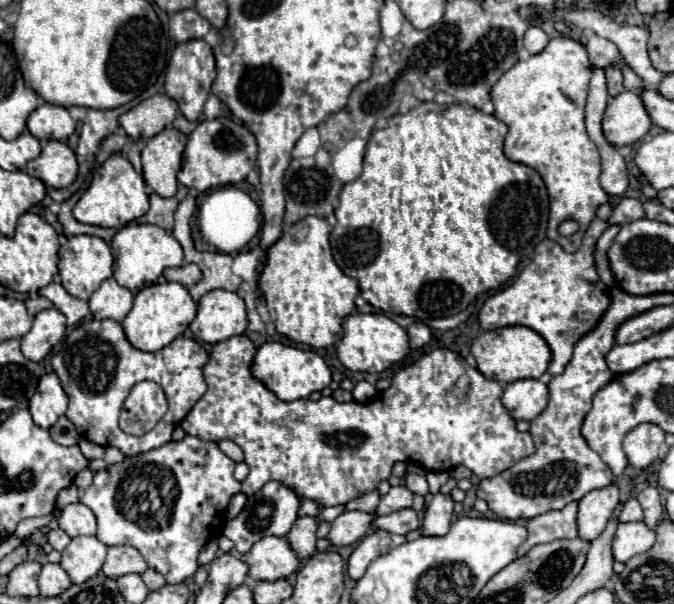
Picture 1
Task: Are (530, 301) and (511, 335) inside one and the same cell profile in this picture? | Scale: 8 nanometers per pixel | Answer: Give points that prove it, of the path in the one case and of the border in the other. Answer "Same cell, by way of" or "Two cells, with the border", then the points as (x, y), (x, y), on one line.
Two cells, with the border (482, 330), (495, 330), (496, 328), (504, 328), (504, 326), (527, 326), (532, 328), (534, 332), (538, 332), (546, 340), (546, 344), (550, 348)

